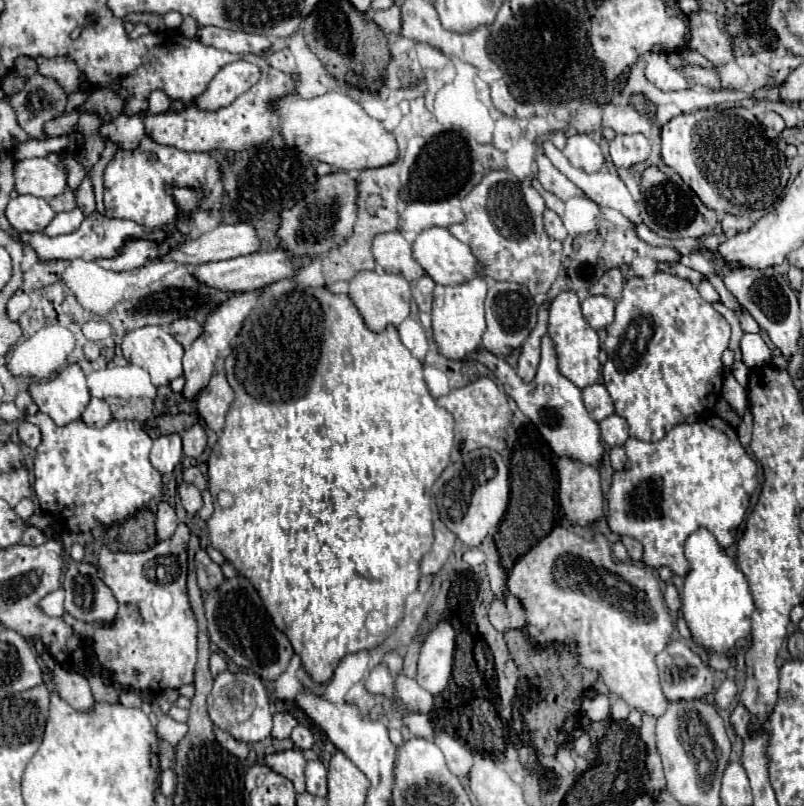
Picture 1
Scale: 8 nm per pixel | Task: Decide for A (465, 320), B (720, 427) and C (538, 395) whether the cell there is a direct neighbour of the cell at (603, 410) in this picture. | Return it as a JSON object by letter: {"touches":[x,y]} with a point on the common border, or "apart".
{"A":"apart","B":"apart","C":{"touches":[586,408]}}

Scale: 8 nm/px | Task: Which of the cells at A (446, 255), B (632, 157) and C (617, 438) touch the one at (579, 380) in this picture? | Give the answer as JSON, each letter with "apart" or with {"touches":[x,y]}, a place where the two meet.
{"A":"apart","B":"apart","C":"apart"}

